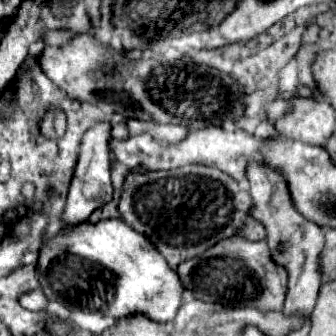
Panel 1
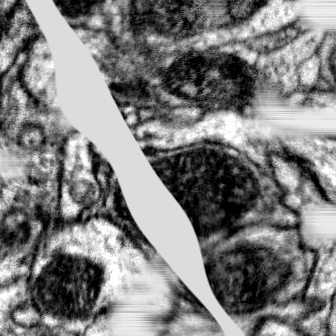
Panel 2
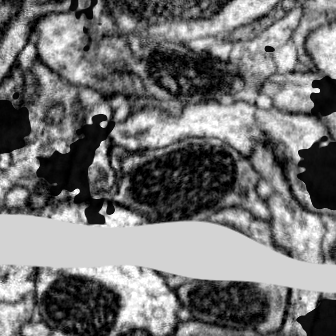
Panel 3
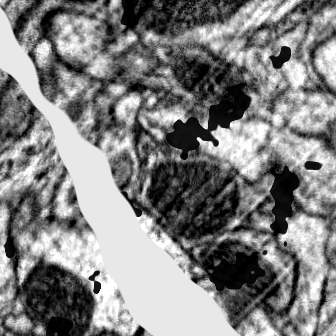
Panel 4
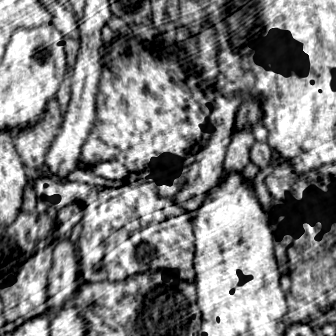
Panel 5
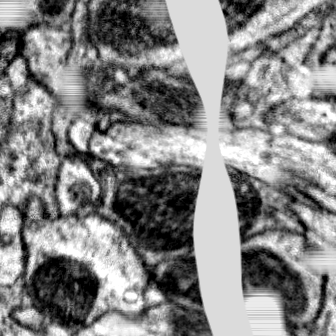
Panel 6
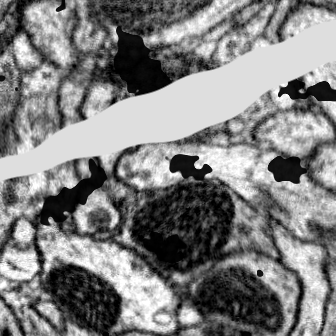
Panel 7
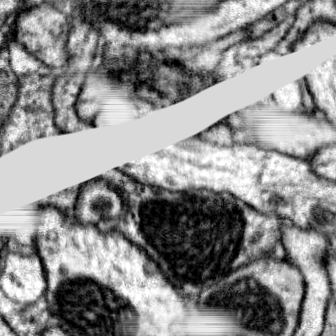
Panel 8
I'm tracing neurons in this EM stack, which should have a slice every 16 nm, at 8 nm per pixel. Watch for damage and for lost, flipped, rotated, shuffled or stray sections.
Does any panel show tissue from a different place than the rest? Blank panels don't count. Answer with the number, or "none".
5

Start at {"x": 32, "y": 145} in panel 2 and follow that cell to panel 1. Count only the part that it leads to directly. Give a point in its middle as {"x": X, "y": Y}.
{"x": 53, "y": 123}

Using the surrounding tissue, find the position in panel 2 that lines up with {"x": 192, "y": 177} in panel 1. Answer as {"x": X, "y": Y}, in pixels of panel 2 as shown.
{"x": 206, "y": 153}

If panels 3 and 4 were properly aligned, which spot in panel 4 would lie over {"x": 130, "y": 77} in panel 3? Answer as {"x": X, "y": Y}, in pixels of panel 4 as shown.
{"x": 158, "y": 78}

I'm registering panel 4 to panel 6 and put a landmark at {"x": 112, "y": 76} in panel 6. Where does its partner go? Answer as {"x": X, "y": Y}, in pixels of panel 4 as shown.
{"x": 156, "y": 58}

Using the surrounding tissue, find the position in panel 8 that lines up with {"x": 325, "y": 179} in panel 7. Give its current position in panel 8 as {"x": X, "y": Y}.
{"x": 331, "y": 173}

